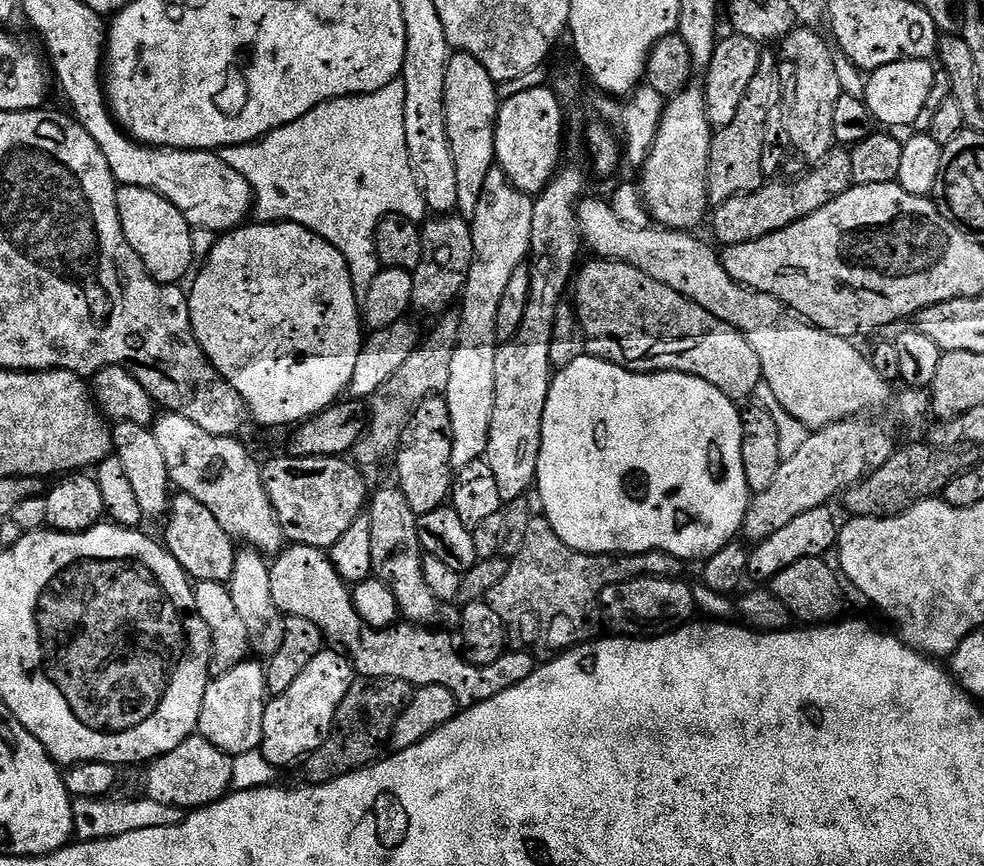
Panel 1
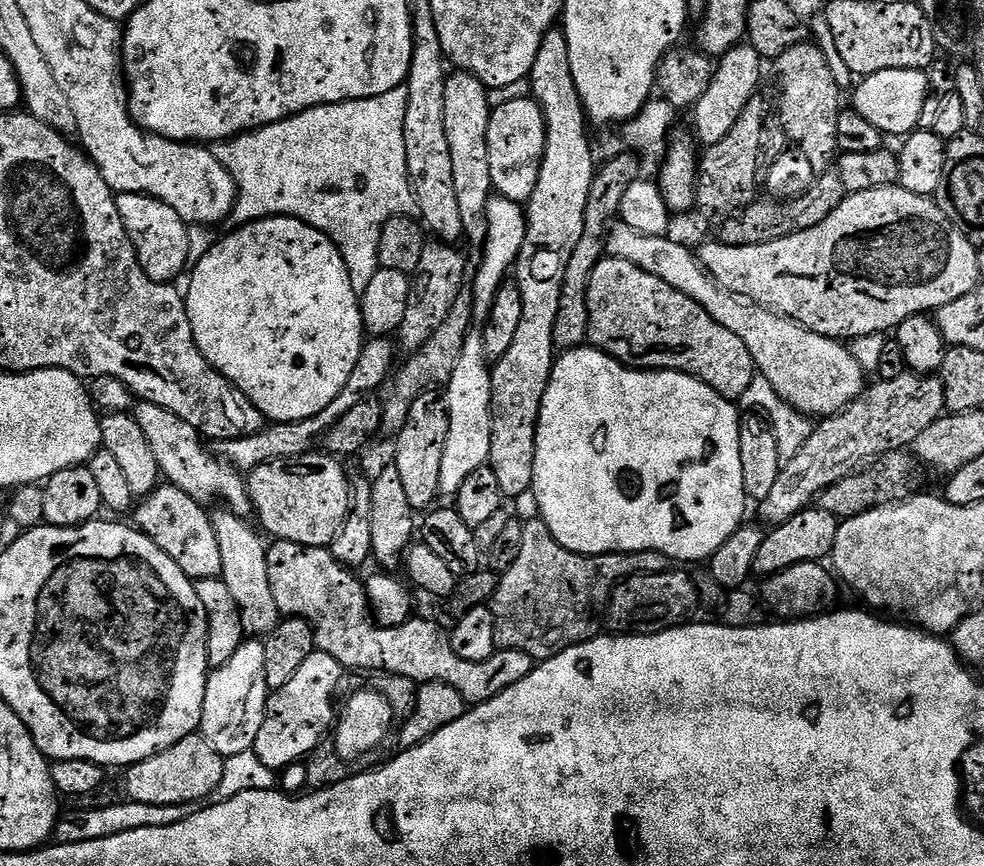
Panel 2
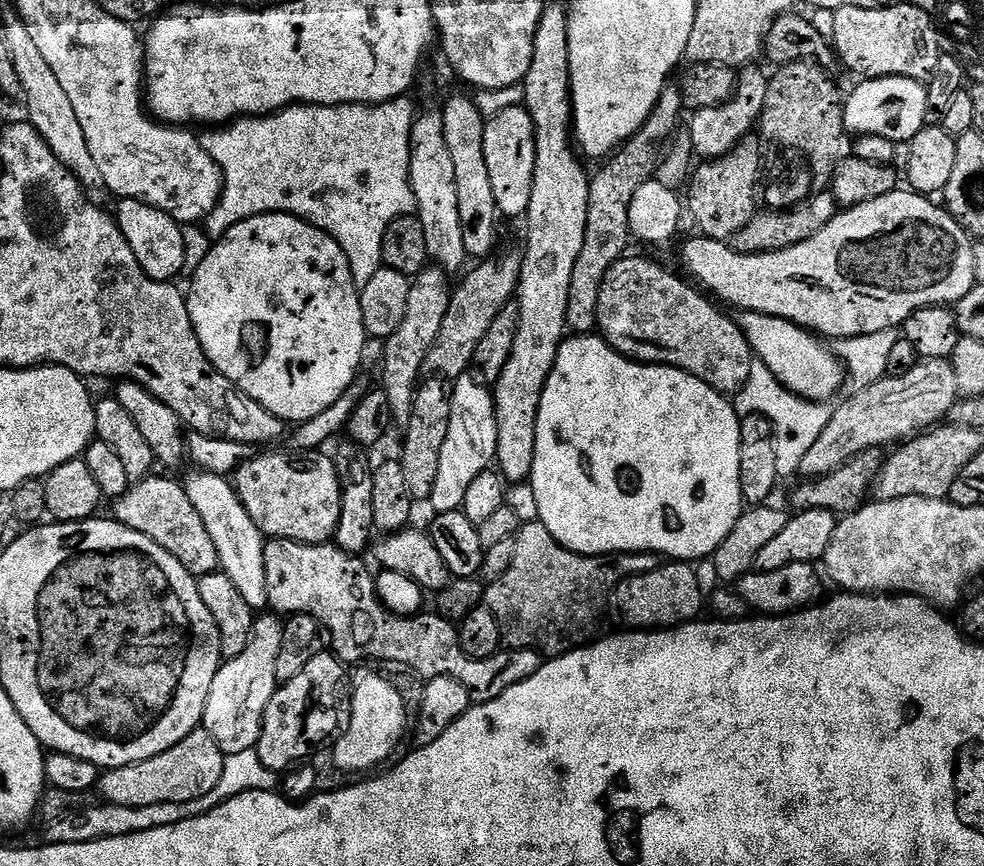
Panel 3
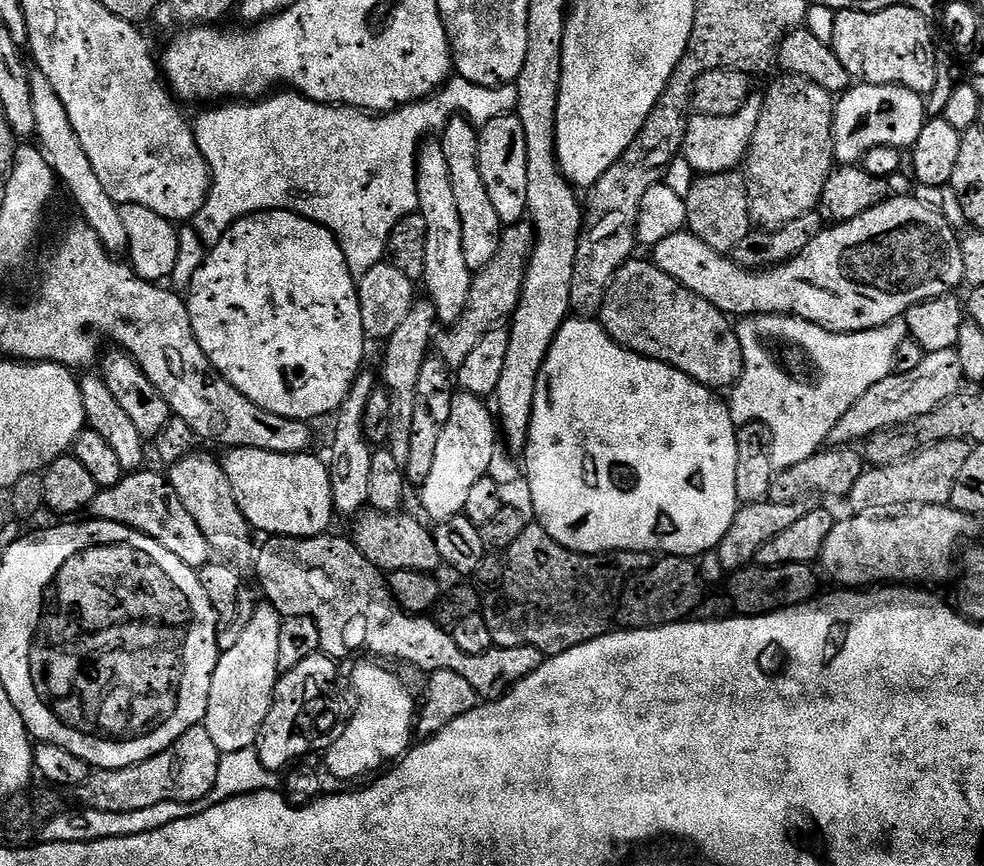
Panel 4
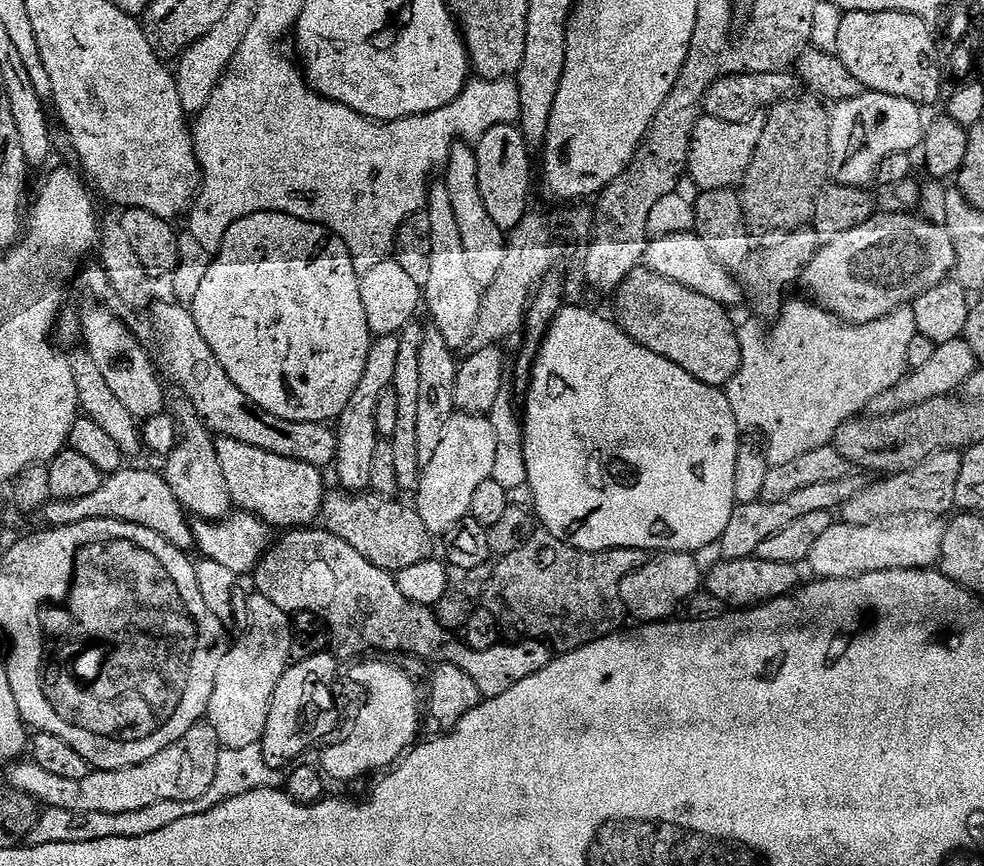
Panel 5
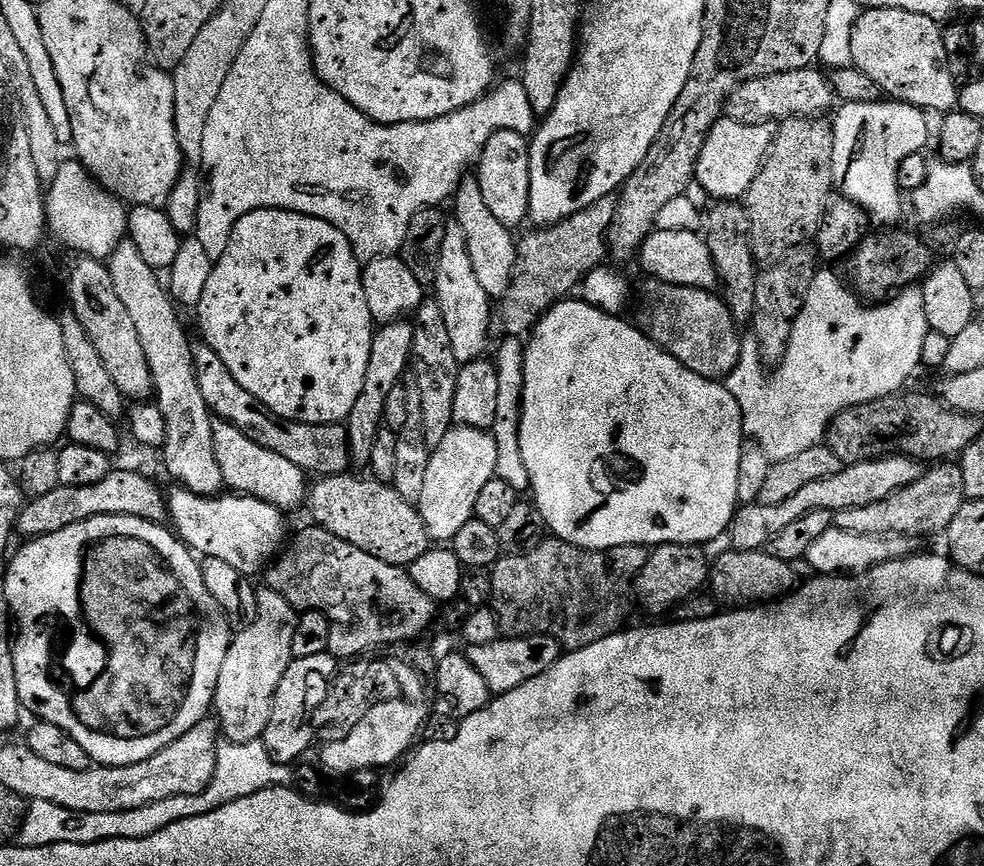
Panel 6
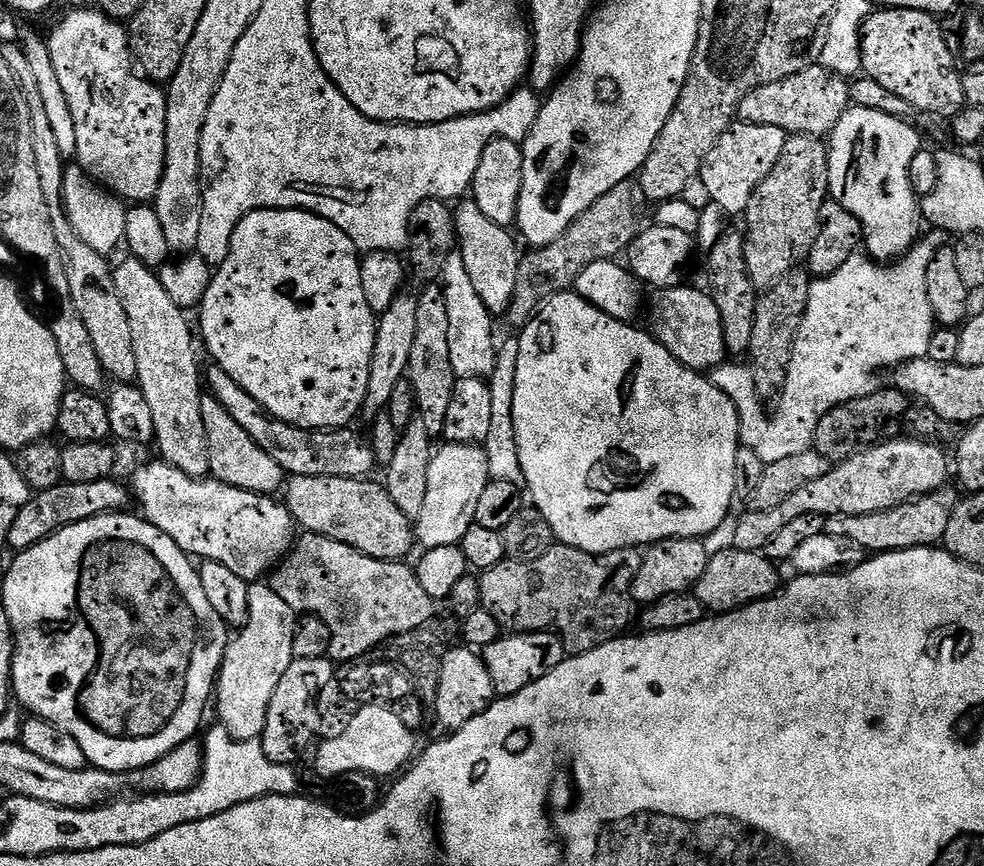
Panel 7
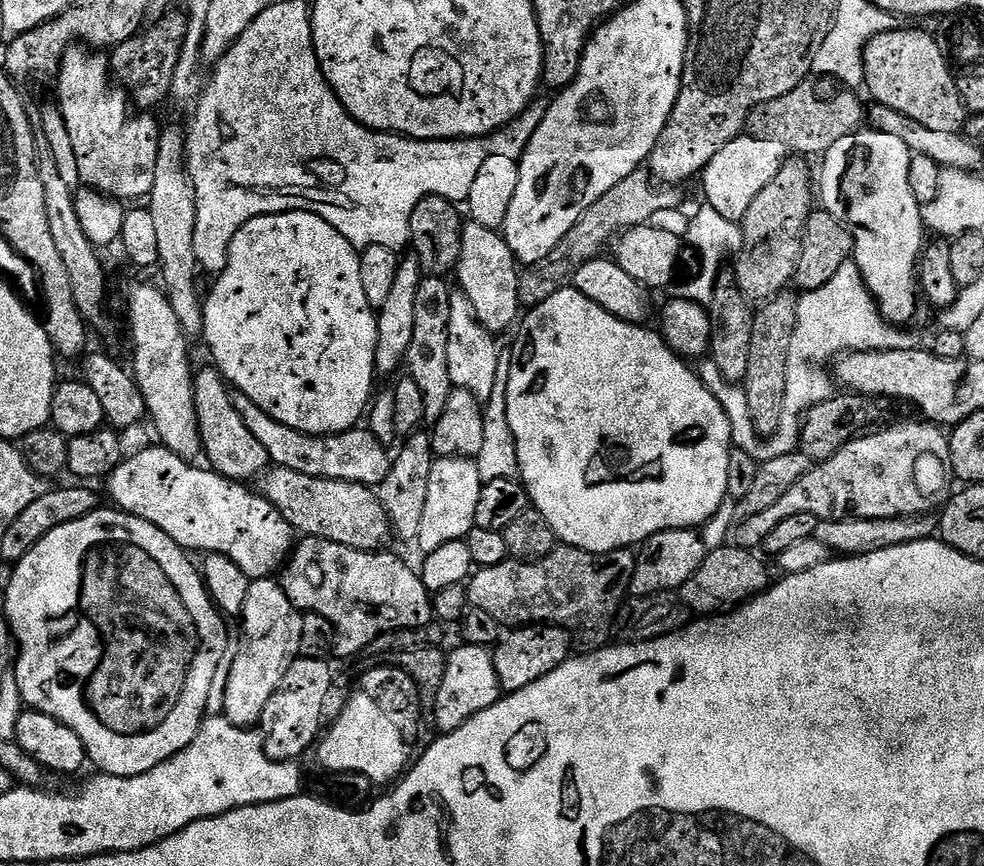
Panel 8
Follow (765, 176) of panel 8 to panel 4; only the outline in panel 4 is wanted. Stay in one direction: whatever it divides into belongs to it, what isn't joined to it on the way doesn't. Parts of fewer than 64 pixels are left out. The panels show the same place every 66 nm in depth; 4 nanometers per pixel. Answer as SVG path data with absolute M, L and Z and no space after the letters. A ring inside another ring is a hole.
M753 94L742 106L742 110L729 116L693 115L688 121L688 132L684 136L682 160L693 168L693 173L702 176L739 169L752 147L754 130L758 130L758 118L762 118L763 105L763 95Z

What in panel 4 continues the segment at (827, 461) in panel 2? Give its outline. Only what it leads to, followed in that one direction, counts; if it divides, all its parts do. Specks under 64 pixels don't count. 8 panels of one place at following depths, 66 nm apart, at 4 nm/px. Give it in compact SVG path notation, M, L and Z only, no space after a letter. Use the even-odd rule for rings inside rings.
M955 348L929 352L923 358L925 360L917 368L912 368L909 372L897 371L878 382L878 386L870 386L870 390L866 390L866 394L862 394L862 398L858 398L854 407L840 419L838 426L834 426L831 443L848 446L856 442L852 440L863 441L883 428L895 428L914 418L922 418L922 414L930 414L942 406L942 402L961 391L963 384L960 383L965 383L966 377Z

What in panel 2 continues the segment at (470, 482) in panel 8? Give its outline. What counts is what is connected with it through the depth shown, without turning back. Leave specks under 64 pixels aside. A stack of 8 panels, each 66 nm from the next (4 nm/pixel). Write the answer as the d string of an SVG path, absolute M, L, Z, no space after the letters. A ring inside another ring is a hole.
M480 330L469 332L458 358L458 366L454 366L454 374L446 385L446 399L450 410L450 434L446 438L446 450L442 456L441 493L448 498L455 497L456 491L474 474L474 470L488 464L490 454L490 438L492 437L492 368L490 358L484 353L484 333Z

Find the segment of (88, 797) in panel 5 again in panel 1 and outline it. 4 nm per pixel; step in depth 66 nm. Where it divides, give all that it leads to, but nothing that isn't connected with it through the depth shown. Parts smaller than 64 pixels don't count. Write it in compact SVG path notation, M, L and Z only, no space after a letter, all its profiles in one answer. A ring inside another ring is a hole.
M199 734L185 738L174 750L157 756L144 772L144 789L147 799L166 806L195 810L216 804L229 795L234 784L234 760L227 752L218 750Z

